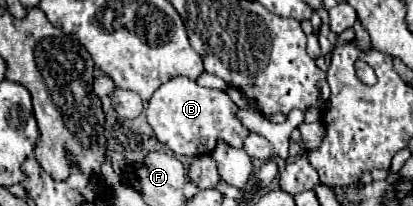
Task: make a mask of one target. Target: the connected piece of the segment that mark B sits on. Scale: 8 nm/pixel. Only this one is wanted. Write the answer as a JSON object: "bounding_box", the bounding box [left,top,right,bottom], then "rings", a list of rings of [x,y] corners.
{"bounding_box":[146,76,250,158],"rings":[[[176,76],[154,92],[154,96],[148,102],[146,116],[148,124],[152,126],[156,138],[162,144],[166,144],[178,156],[194,158],[212,154],[220,142],[230,144],[234,148],[242,148],[250,132],[242,126],[238,110],[240,108],[230,100],[230,96],[224,90],[202,88],[186,76]]]}

